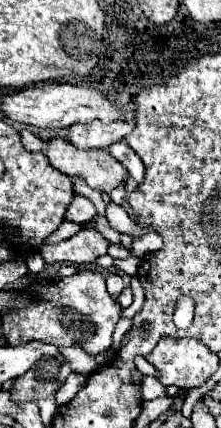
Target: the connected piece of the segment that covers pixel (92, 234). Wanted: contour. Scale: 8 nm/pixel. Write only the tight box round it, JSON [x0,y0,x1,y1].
[39,231,109,265]

